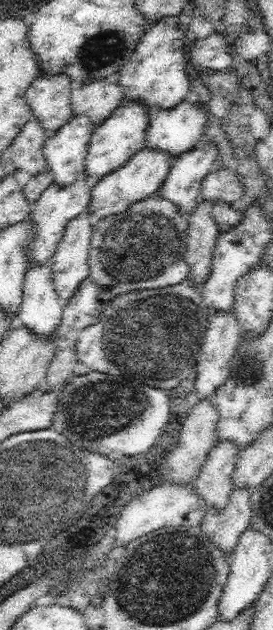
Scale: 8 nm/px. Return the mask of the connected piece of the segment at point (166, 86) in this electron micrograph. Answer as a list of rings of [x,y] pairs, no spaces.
[[[163,19],[153,22],[137,43],[129,62],[120,68],[118,84],[129,88],[129,96],[125,98],[146,104],[152,111],[157,108],[173,108],[185,100],[192,88],[187,72],[189,60],[185,59],[183,52],[189,42],[189,38],[178,26],[167,26]]]

